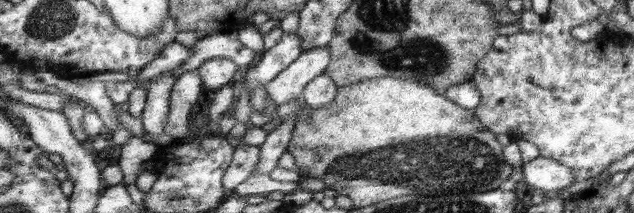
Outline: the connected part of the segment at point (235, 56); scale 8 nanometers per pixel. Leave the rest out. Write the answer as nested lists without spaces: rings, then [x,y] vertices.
[[[214,31],[210,35],[205,35],[191,47],[193,54],[185,59],[185,63],[173,69],[177,75],[190,70],[196,70],[201,63],[223,57],[233,61],[239,72],[252,67],[259,58],[259,53],[254,47],[245,46],[240,40],[237,32]]]

